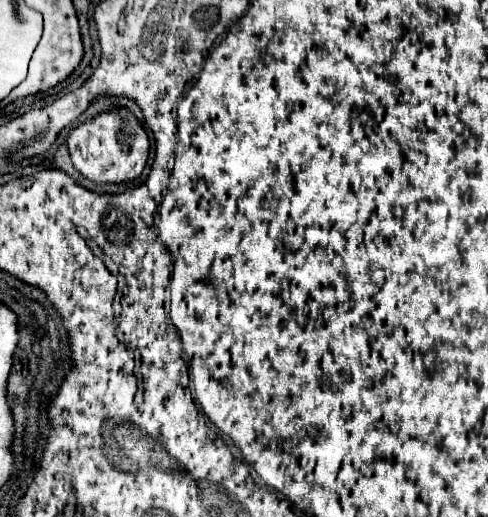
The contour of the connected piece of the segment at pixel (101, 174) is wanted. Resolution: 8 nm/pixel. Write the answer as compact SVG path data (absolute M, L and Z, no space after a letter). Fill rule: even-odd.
M127 111L101 113L69 133L69 155L77 173L95 183L125 183L143 173L149 155L149 137L143 125Z

